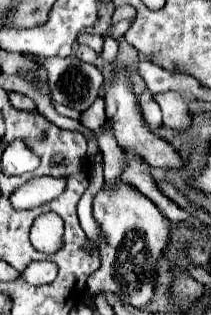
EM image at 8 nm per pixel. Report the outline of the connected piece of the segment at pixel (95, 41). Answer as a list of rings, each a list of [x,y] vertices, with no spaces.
[[[79,35],[77,37],[77,42],[79,42],[79,45],[87,45],[89,47],[92,47],[96,53],[99,53],[103,50],[104,40],[100,35]]]

